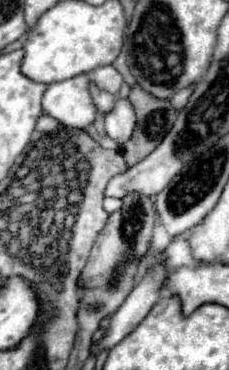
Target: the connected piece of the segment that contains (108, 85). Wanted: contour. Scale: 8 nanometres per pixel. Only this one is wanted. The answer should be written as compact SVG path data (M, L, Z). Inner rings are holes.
M106 65L106 67L98 67L92 71L92 81L102 87L104 91L112 93L112 95L118 95L120 93L120 85L122 85L122 75L112 67L112 65Z

